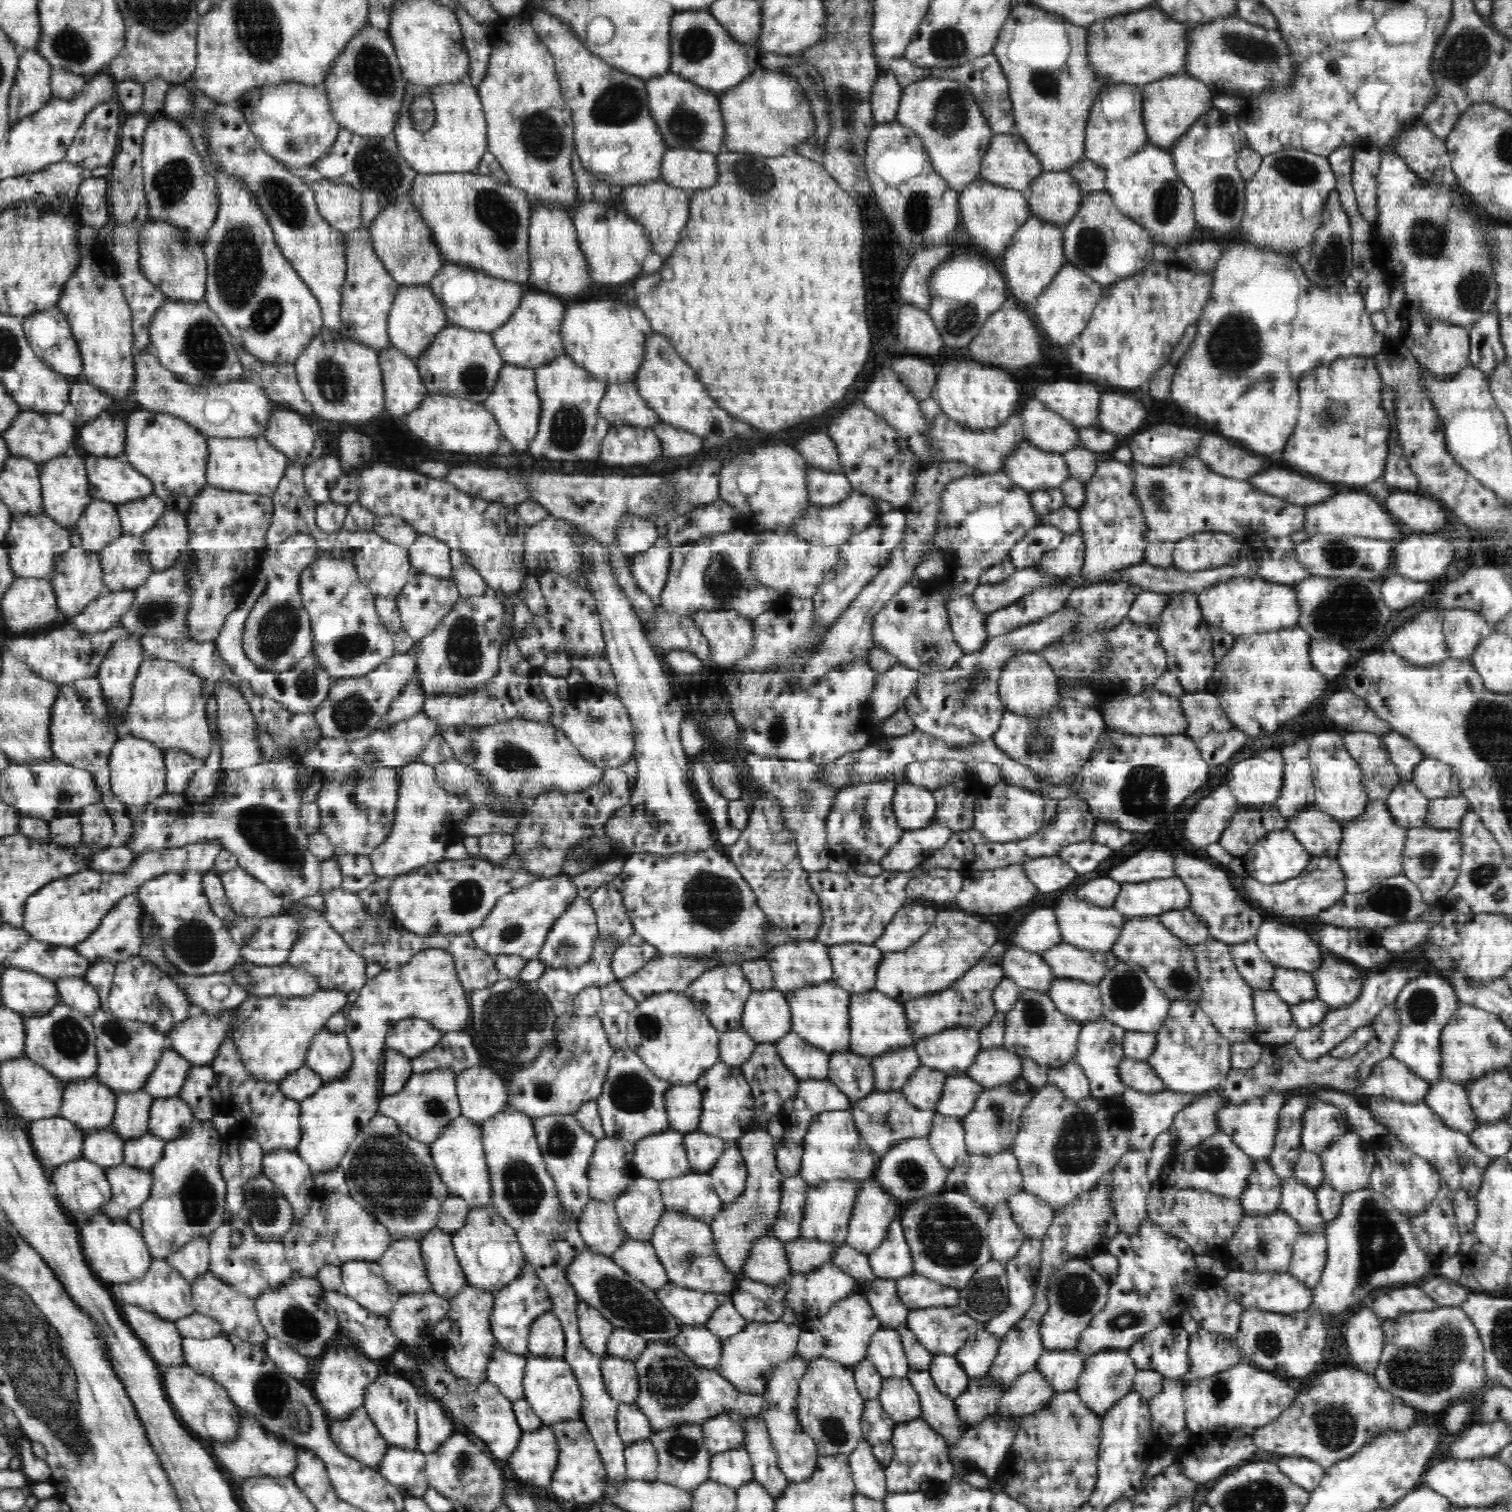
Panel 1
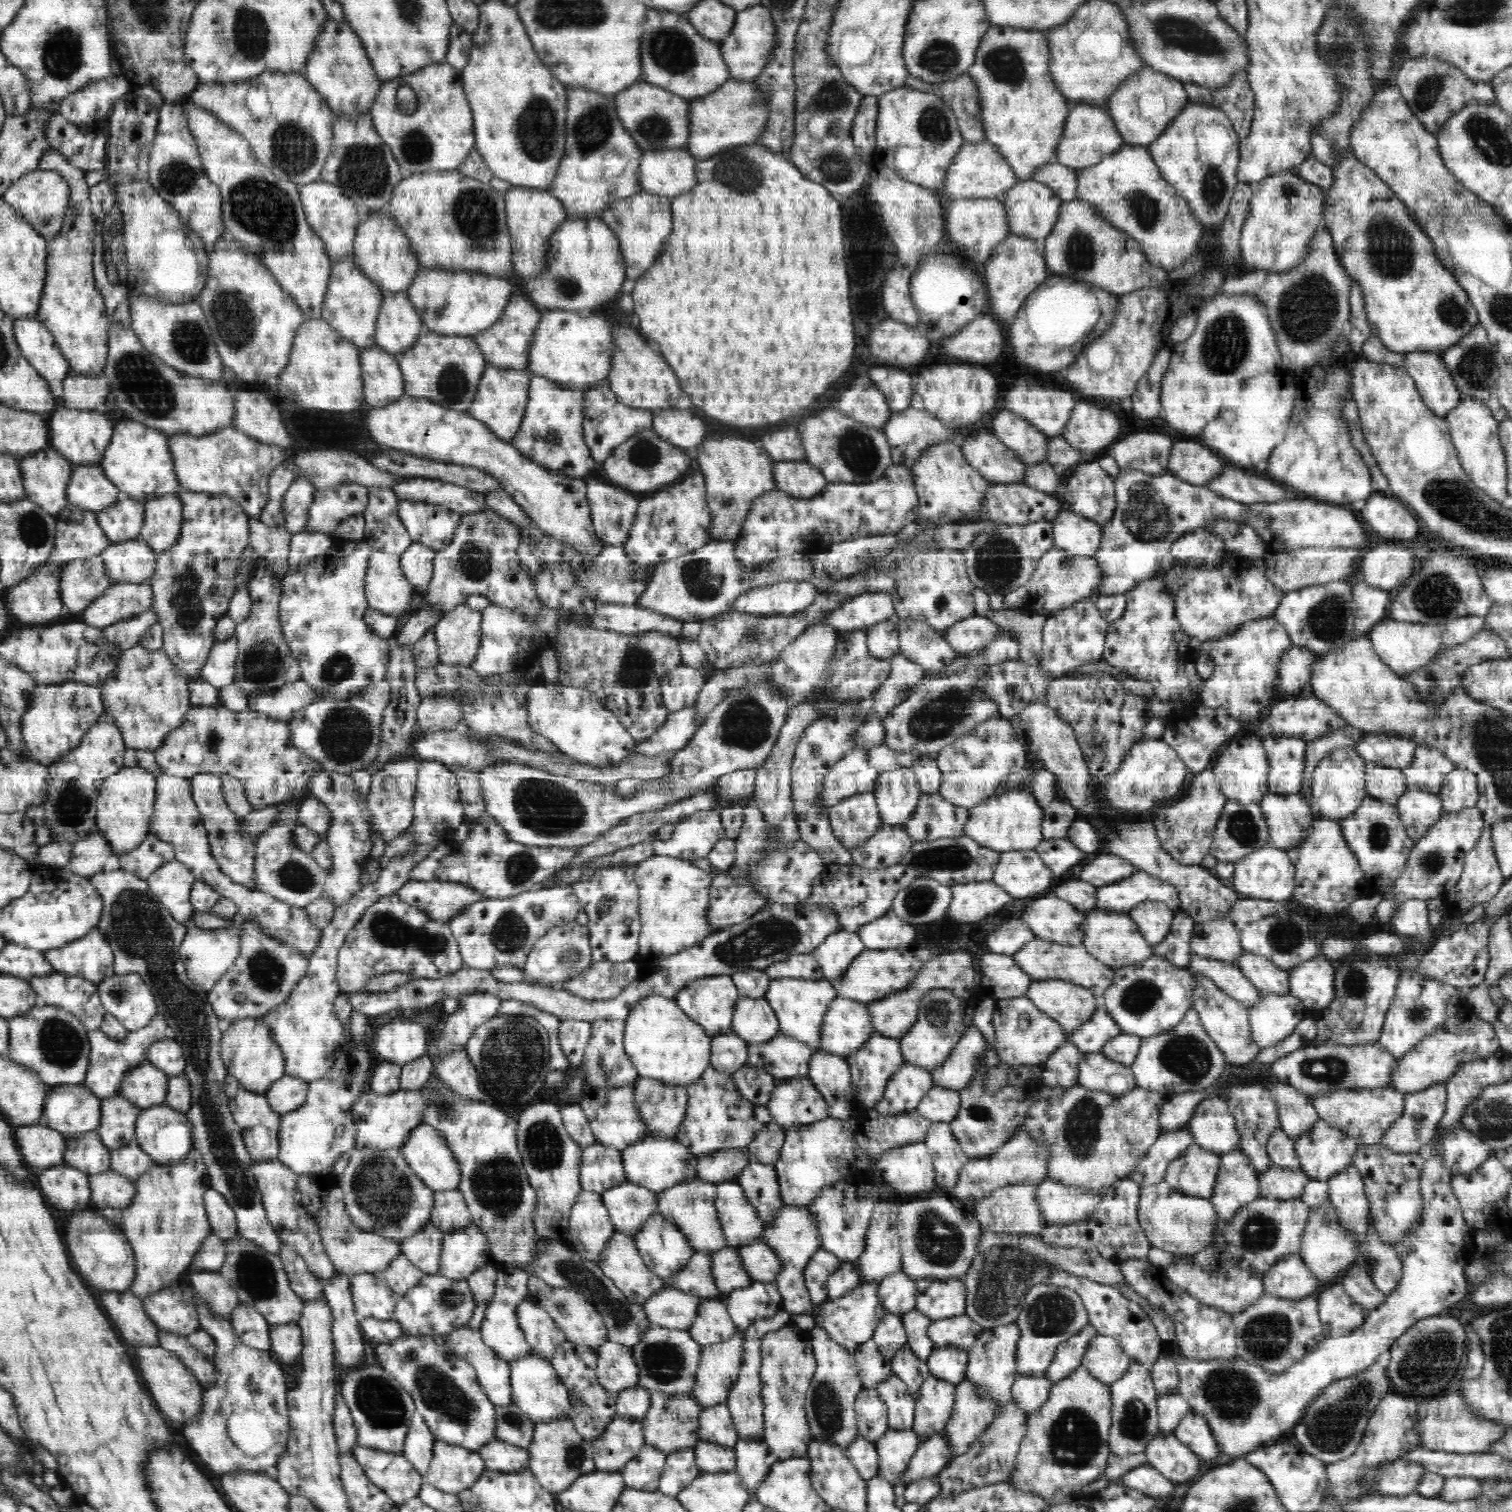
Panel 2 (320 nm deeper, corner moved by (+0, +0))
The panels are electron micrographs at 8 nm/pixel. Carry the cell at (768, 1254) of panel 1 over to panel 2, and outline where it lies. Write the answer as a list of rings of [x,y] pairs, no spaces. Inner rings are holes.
[[[724,1246],[711,1256],[711,1271],[718,1294],[730,1294],[734,1289],[751,1286],[750,1275],[742,1268],[739,1247]]]

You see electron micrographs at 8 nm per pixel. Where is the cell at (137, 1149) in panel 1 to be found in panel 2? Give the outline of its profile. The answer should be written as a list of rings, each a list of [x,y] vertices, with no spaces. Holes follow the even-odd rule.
[[[132,1144],[111,1151],[110,1168],[131,1181],[140,1178],[155,1162],[139,1145]]]

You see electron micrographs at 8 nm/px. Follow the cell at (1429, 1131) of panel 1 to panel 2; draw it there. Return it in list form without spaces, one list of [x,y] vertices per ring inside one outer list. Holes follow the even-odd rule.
[[[1388,1087],[1373,1089],[1339,1090],[1311,1097],[1320,1119],[1338,1128],[1358,1145],[1376,1145],[1381,1142],[1388,1127],[1397,1121],[1404,1110],[1406,1093]]]

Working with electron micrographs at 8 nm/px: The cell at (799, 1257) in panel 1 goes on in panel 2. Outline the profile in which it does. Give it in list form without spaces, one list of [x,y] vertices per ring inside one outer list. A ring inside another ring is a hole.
[[[757,1241],[739,1247],[742,1268],[750,1275],[752,1282],[770,1283],[781,1271],[781,1262],[774,1249],[765,1242]]]

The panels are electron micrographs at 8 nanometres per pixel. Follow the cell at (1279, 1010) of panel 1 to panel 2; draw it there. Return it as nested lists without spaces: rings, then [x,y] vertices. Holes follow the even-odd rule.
[[[1193,954],[1184,968],[1195,976],[1209,978],[1227,996],[1238,1000],[1248,1009],[1260,1000],[1258,988],[1232,963]]]

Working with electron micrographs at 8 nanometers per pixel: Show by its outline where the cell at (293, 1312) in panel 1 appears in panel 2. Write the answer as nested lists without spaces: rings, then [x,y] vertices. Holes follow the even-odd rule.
[[[297,1322],[270,1327],[270,1351],[276,1362],[292,1364],[301,1358],[303,1351],[301,1328]]]

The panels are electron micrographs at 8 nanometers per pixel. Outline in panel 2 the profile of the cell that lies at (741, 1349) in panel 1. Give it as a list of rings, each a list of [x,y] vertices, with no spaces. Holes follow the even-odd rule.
[[[738,1329],[730,1340],[703,1346],[701,1359],[697,1368],[695,1385],[691,1390],[691,1394],[693,1394],[697,1403],[701,1404],[704,1408],[726,1402],[728,1393],[734,1386],[738,1378],[738,1371],[742,1366],[744,1339],[745,1332],[742,1329]]]

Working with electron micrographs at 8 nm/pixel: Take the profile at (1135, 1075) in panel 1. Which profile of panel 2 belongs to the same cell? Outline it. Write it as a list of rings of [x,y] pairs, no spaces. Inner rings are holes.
[[[1101,1052],[1084,1055],[1084,1060],[1080,1060],[1078,1084],[1111,1095],[1121,1095],[1138,1087],[1130,1067],[1106,1058]]]

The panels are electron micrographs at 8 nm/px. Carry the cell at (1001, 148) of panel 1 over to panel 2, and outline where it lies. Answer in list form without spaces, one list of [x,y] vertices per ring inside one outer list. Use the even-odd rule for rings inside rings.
[[[980,140],[976,143],[964,143],[960,147],[946,172],[942,187],[946,198],[953,201],[966,198],[1001,197],[1017,182],[1016,173],[1006,162],[1005,156],[1002,156],[991,142]]]

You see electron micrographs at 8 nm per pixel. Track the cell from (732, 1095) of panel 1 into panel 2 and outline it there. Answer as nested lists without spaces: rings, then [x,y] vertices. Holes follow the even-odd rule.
[[[710,1066],[700,1080],[687,1087],[689,1101],[686,1116],[675,1137],[680,1144],[698,1158],[716,1151],[746,1149],[752,1143],[760,1125],[754,1116],[755,1104],[741,1095],[733,1075]]]

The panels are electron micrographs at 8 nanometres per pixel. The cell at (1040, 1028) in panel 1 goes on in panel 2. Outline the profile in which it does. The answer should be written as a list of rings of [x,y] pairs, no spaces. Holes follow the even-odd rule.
[[[1026,996],[996,1002],[993,1026],[995,1027],[996,1036],[994,1048],[1000,1064],[990,1072],[982,1072],[979,1078],[988,1093],[996,1093],[998,1088],[1006,1086],[1010,1071],[1022,1065],[1042,1066],[1054,1051],[1058,1051],[1064,1044],[1071,1041],[1062,1026],[1034,1006]]]

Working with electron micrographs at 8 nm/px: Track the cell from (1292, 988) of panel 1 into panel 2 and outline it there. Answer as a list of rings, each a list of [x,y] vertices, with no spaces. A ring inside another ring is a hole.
[[[1244,951],[1236,964],[1260,993],[1286,996],[1289,993],[1289,971],[1277,967],[1265,956]]]

